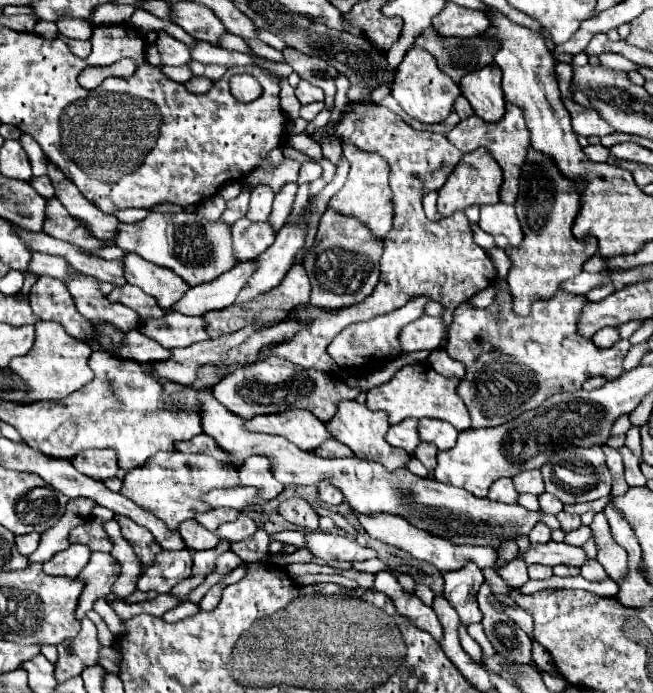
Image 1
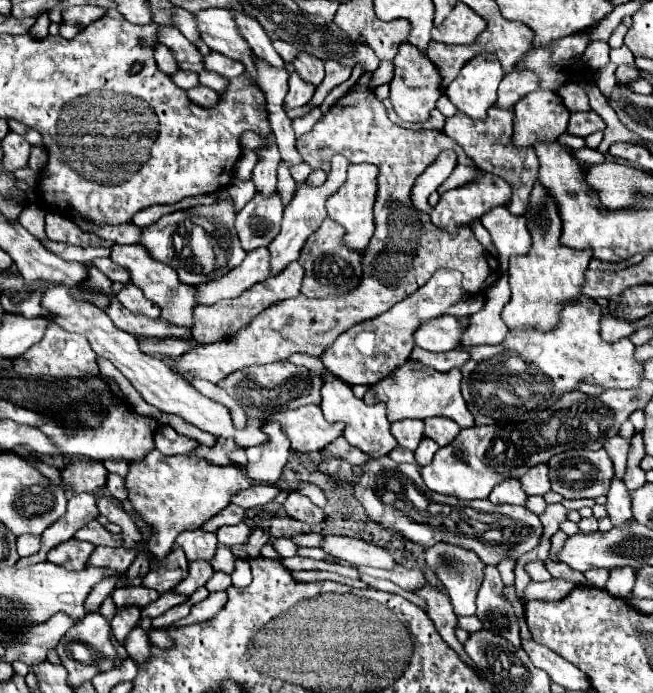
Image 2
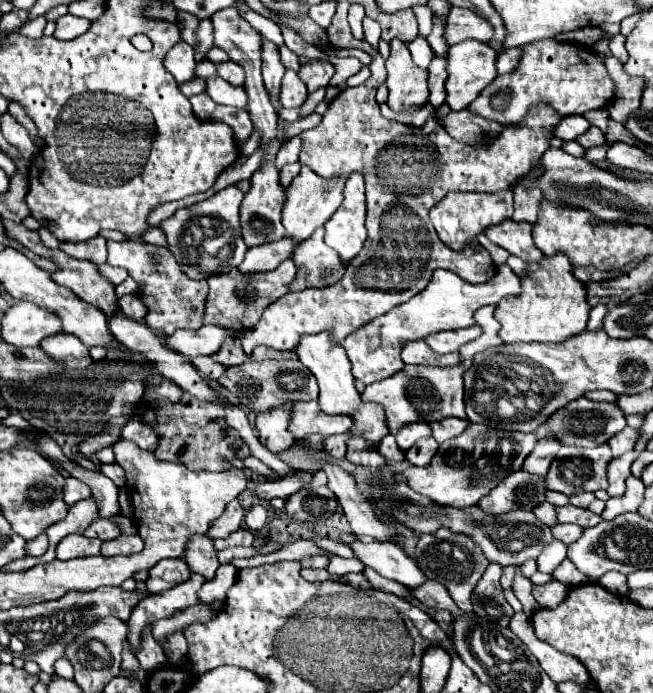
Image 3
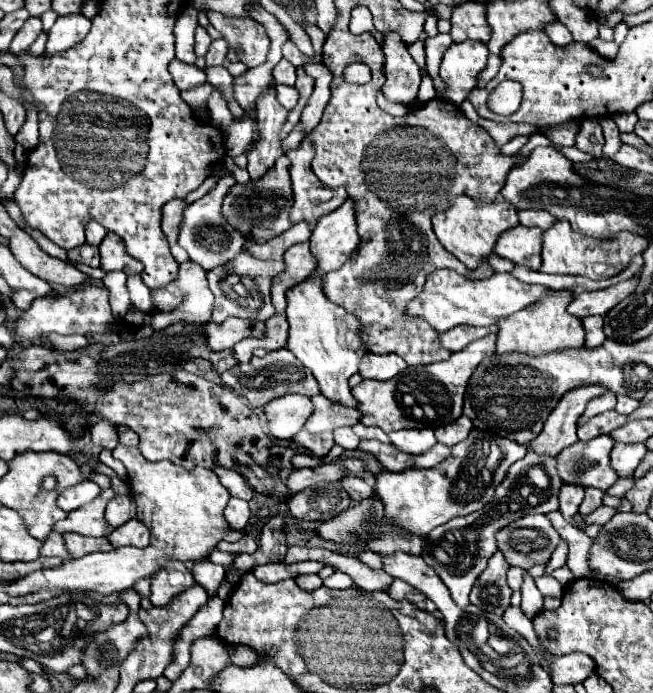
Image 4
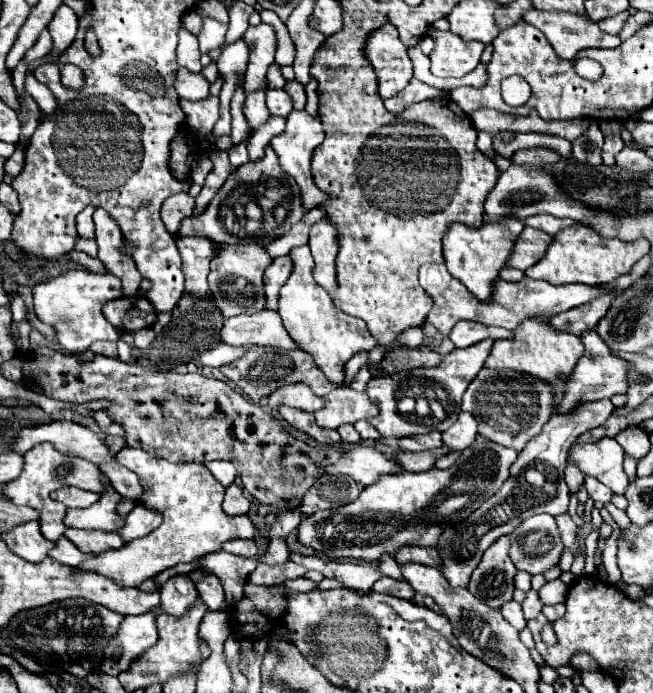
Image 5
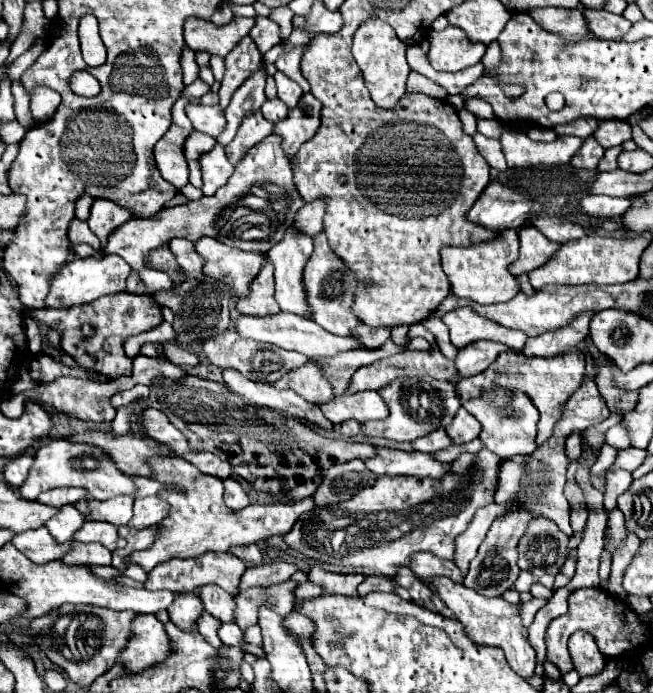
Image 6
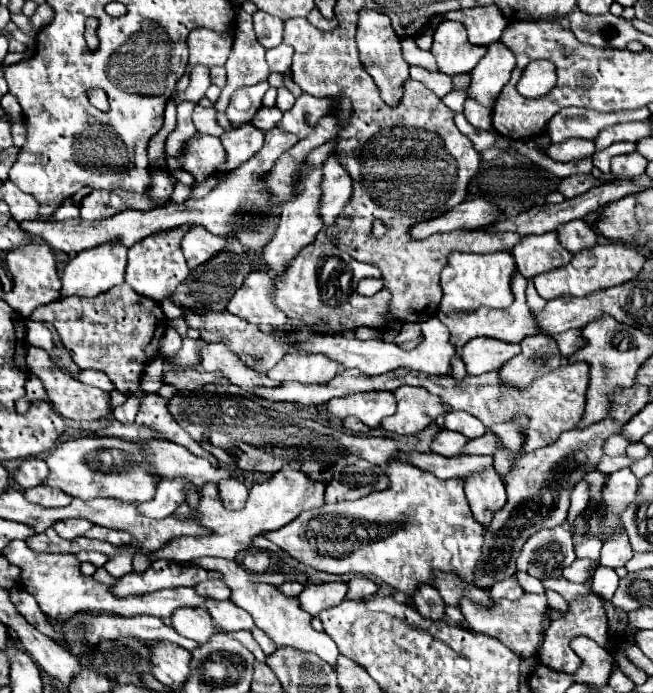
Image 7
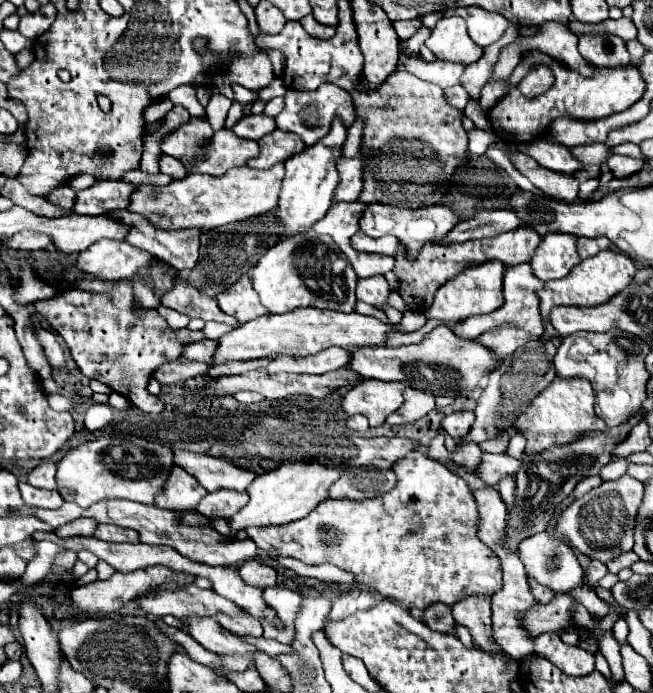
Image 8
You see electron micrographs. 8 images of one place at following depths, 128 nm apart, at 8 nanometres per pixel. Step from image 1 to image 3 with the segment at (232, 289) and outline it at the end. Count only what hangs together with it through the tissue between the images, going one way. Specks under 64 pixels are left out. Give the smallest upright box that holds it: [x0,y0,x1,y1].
[238,238,294,272]

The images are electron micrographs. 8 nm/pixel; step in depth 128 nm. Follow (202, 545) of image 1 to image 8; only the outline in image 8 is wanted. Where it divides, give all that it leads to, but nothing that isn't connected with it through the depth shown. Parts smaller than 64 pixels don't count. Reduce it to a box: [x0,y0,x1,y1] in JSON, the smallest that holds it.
[218,614,262,638]

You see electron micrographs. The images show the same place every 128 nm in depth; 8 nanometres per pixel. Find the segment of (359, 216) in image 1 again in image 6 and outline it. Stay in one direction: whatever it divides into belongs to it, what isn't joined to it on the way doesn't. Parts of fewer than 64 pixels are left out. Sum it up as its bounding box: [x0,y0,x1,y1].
[304,232,360,336]

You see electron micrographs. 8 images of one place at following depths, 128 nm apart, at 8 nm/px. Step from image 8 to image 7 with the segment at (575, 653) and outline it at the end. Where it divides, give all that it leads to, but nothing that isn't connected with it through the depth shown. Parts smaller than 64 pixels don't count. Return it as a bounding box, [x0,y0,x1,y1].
[536,594,614,674]

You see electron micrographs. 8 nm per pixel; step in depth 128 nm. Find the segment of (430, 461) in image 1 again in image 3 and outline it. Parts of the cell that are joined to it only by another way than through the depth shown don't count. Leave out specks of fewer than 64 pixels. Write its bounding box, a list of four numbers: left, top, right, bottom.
[406,438,438,466]

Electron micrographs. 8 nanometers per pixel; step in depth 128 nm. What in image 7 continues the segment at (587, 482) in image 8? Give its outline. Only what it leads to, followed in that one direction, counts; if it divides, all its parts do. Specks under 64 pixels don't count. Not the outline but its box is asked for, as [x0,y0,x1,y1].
[565,481,589,529]

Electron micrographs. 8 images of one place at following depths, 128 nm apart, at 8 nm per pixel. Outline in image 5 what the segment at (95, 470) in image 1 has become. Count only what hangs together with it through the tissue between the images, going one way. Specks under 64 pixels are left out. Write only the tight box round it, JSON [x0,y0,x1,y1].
[52,486,100,508]

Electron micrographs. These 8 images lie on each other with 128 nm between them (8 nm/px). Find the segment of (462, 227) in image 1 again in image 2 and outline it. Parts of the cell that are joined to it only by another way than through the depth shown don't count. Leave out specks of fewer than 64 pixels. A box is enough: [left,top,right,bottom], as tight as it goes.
[174,72,500,382]

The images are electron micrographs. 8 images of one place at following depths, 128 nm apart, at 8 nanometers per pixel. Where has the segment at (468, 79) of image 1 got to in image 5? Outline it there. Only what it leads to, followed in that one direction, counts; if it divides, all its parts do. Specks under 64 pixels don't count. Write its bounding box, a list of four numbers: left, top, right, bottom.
[430,30,484,78]

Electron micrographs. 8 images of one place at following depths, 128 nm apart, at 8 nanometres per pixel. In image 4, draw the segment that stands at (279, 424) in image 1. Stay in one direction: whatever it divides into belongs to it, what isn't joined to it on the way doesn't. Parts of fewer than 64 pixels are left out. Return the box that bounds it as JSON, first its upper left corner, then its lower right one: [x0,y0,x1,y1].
[306,394,362,432]

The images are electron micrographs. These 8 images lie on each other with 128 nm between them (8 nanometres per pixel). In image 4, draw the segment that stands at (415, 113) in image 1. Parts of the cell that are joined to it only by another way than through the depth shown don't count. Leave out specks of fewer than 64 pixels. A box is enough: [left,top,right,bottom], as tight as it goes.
[382,32,420,102]

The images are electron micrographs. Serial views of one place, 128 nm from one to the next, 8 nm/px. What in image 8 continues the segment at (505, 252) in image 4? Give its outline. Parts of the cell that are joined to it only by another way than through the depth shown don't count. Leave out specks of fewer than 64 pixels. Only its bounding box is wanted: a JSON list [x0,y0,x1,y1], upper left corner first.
[530,234,580,282]

